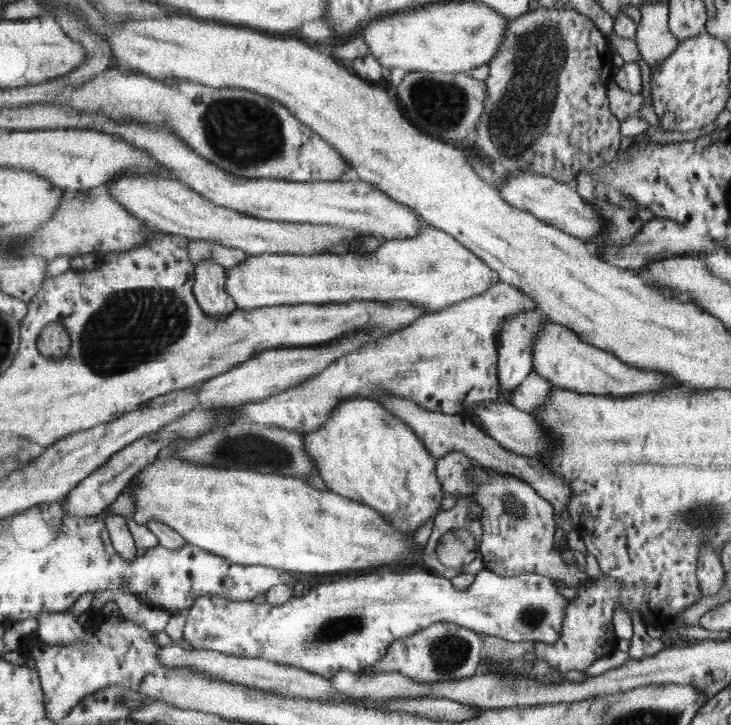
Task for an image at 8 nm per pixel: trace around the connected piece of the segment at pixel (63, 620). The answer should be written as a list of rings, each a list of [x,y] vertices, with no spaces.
[[[70,610],[64,613],[42,613],[36,619],[38,628],[35,636],[44,644],[74,645],[85,638],[85,628],[78,623],[77,617]]]

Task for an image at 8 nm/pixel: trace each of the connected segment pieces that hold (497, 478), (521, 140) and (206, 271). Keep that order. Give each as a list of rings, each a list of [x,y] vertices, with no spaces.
[[[453,450],[438,459],[437,477],[444,492],[460,498],[473,498],[482,509],[481,524],[484,534],[480,540],[483,567],[496,575],[518,577],[522,574],[538,574],[562,580],[568,586],[586,589],[591,579],[576,568],[577,561],[566,564],[558,550],[554,550],[554,506],[548,499],[534,494],[530,483],[513,475],[491,475],[480,464],[468,458],[462,451]]]
[[[568,6],[537,8],[510,20],[501,48],[488,63],[486,107],[476,126],[480,140],[475,146],[492,164],[502,164],[502,160],[512,158],[514,162],[510,162],[509,170],[546,175],[568,184],[575,183],[581,172],[590,172],[601,163],[613,161],[622,138],[620,122],[612,116],[608,104],[602,106],[613,56],[606,36],[596,23]]]
[[[212,259],[200,261],[196,266],[196,284],[193,293],[201,309],[212,318],[226,318],[237,303],[226,290],[227,269]]]

